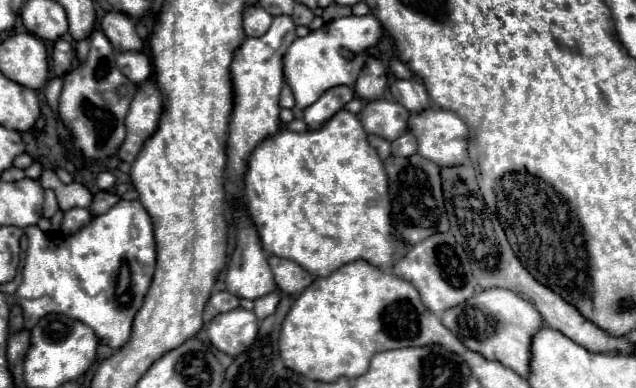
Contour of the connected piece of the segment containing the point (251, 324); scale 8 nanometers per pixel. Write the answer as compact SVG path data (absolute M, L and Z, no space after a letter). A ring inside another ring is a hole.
M244 308L218 314L208 328L208 338L212 346L230 356L238 356L248 346L252 346L256 334L258 334L258 318L254 312Z

